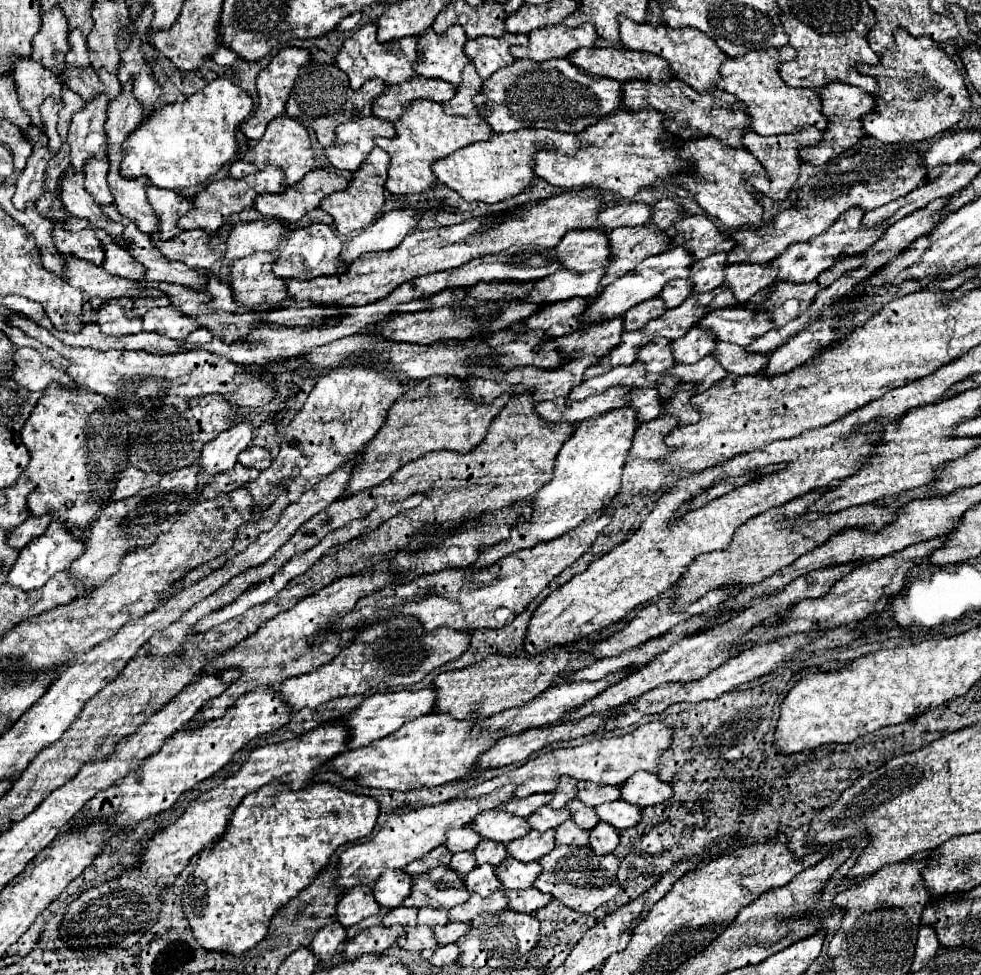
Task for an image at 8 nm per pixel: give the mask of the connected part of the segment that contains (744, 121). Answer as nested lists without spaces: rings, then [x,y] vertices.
[[[631,79],[621,83],[623,93],[623,105],[627,109],[643,109],[647,105],[653,105],[659,113],[665,115],[665,129],[675,131],[675,135],[681,135],[685,139],[695,139],[701,135],[713,135],[721,139],[723,143],[729,143],[733,147],[743,147],[741,137],[745,135],[745,129],[749,127],[749,117],[743,111],[731,111],[730,105],[735,103],[734,95],[715,89],[715,91],[693,91],[687,83],[681,83],[679,79],[669,79],[665,83],[651,83],[651,81],[639,81]]]

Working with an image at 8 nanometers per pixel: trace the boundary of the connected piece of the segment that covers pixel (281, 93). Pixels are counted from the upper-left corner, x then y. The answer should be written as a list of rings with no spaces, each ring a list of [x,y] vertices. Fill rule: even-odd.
[[[283,47],[273,59],[271,63],[257,75],[257,93],[259,93],[259,105],[257,105],[257,111],[253,113],[253,117],[249,121],[245,121],[241,125],[241,133],[247,137],[247,139],[259,139],[261,133],[265,131],[267,123],[281,115],[281,111],[285,111],[285,99],[289,97],[289,91],[299,75],[299,69],[309,63],[309,51],[307,49],[299,49],[299,47]]]

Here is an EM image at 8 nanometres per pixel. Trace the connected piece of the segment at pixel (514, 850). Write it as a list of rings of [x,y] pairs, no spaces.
[[[549,829],[545,833],[531,831],[529,835],[515,839],[507,845],[507,851],[513,859],[519,861],[537,861],[543,855],[547,855],[555,847],[555,829]]]

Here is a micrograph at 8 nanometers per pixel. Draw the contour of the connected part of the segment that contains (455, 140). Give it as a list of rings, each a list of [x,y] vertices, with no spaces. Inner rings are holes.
[[[417,99],[411,101],[405,107],[405,113],[393,123],[395,137],[375,137],[375,145],[379,145],[383,151],[389,153],[389,169],[387,169],[387,189],[397,195],[411,195],[421,193],[425,189],[431,189],[437,185],[437,179],[433,179],[431,163],[435,159],[441,159],[461,147],[467,147],[475,141],[489,139],[493,131],[489,131],[489,125],[481,117],[455,117],[445,115],[441,111],[441,105],[429,99]]]

